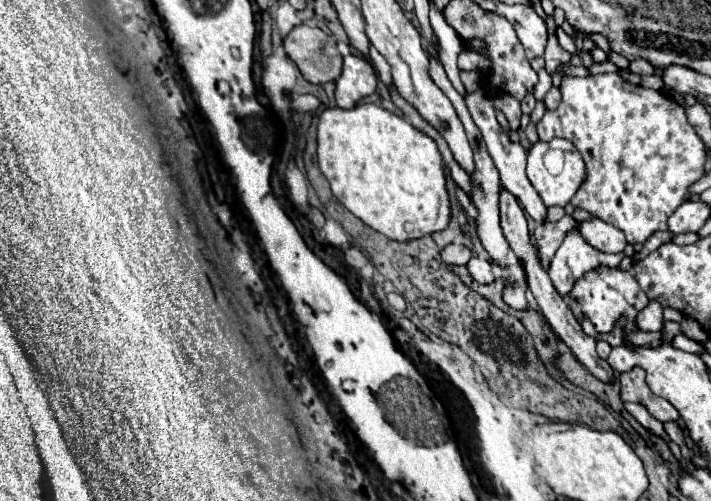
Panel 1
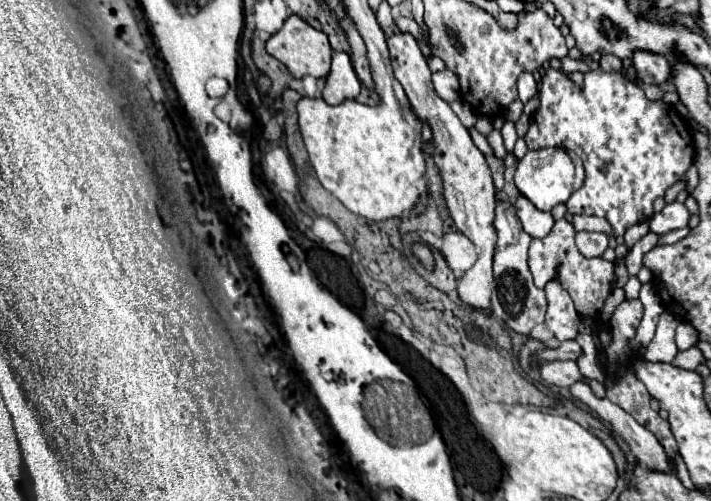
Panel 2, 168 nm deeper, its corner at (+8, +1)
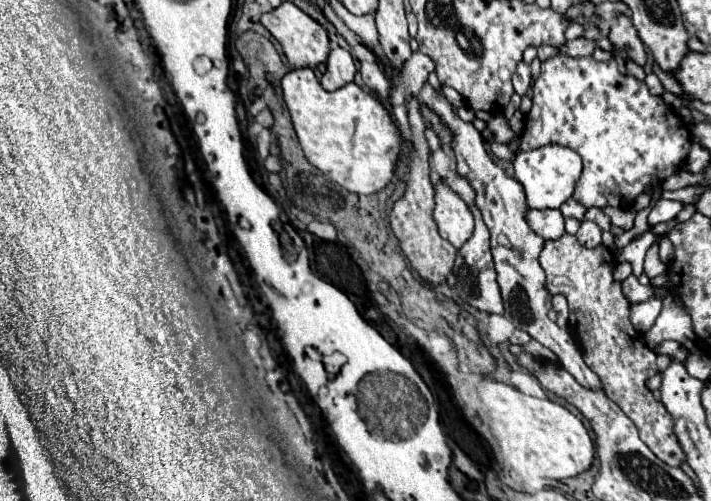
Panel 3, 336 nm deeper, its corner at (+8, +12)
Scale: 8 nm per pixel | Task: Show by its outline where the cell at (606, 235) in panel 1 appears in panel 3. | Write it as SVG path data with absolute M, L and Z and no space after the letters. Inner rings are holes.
M587 220L581 222L575 236L585 248L595 248L601 244L601 228L595 222L587 222Z

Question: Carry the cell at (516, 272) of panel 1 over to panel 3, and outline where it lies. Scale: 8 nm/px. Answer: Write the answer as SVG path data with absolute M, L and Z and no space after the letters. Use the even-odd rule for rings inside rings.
M429 84L423 86L421 90L421 100L433 108L445 124L449 124L453 132L453 150L457 156L457 172L465 176L475 192L477 192L477 208L483 214L483 222L487 224L491 232L491 252L495 260L495 272L497 272L497 282L501 288L501 298L505 306L505 318L519 330L525 330L533 340L541 342L549 350L553 350L561 362L561 366L585 388L589 390L603 390L603 384L595 372L589 370L589 366L583 362L581 348L573 336L571 330L561 330L555 322L549 320L547 312L551 310L551 294L547 290L545 282L545 272L539 266L539 252L543 248L543 238L537 236L527 224L525 224L525 192L521 184L515 178L509 178L499 166L493 164L485 150L485 142L481 132L471 122L459 120L449 102L437 94Z

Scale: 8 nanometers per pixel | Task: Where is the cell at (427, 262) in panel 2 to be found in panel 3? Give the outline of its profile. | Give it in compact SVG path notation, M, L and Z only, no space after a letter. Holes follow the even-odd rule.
M411 98L407 104L407 116L409 116L409 126L411 126L411 142L413 142L413 154L411 154L411 174L409 174L409 182L407 182L407 192L405 196L393 206L393 214L391 214L391 228L395 232L395 236L399 238L401 250L407 256L407 260L411 262L411 266L419 272L419 276L429 282L429 284L441 284L447 280L447 274L453 268L453 260L457 250L441 238L441 234L437 232L437 224L433 220L433 204L435 204L435 190L429 182L429 164L427 164L427 156L429 156L429 146L425 142L423 130L425 130L425 120L419 114L419 102L417 98Z

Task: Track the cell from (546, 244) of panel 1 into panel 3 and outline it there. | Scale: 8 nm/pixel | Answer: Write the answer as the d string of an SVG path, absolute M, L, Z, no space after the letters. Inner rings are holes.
M565 232L561 238L545 242L545 246L543 246L541 254L539 254L539 262L541 262L541 268L547 274L549 292L567 296L567 302L569 302L569 328L573 330L573 336L581 344L585 364L601 378L605 394L633 420L633 424L639 430L641 440L653 450L653 454L659 460L663 460L669 466L679 466L685 460L685 454L681 452L681 446L677 444L677 438L673 436L673 420L669 420L669 412L665 412L665 406L661 402L657 402L653 398L653 394L645 386L645 380L659 372L657 364L655 364L657 356L655 356L655 352L649 352L647 346L636 346L639 341L639 334L633 328L631 320L629 320L631 302L621 292L621 284L615 282L613 276L611 276L611 270L617 264L615 254L602 244L595 249L587 250L585 246L581 246L577 242L575 236Z

